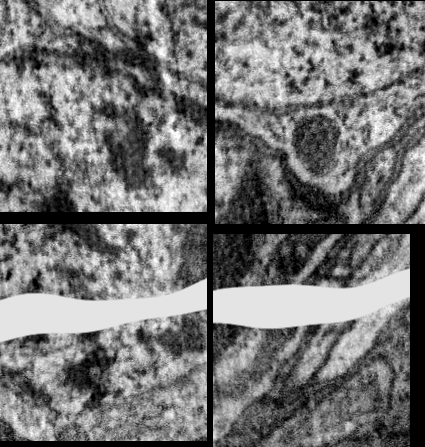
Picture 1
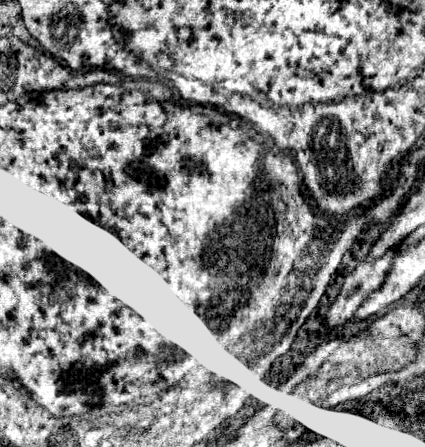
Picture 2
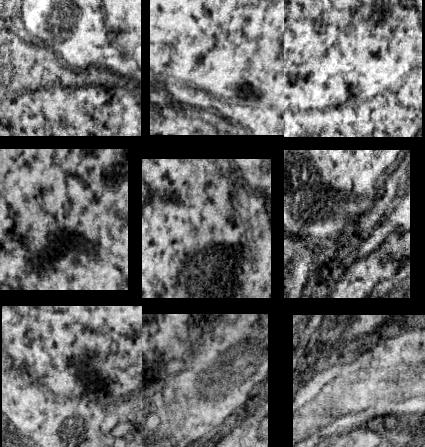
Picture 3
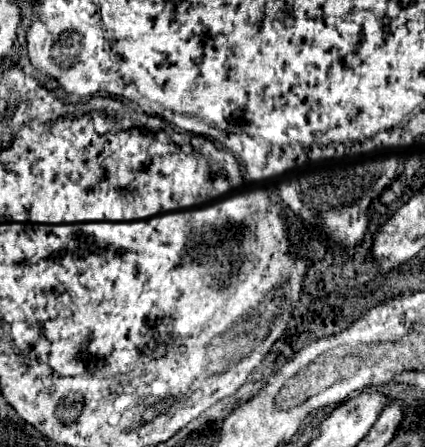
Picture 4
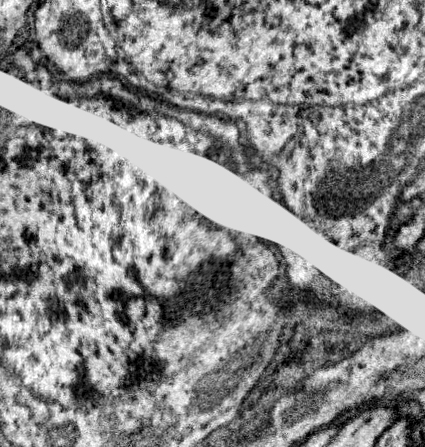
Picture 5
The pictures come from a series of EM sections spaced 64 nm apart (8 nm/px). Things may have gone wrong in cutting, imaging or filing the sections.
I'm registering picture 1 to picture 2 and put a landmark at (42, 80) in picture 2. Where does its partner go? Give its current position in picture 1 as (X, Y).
(27, 42)

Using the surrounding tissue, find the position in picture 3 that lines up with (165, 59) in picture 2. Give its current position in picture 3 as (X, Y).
(164, 60)

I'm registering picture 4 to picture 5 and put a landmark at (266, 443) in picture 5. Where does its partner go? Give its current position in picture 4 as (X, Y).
(270, 416)

